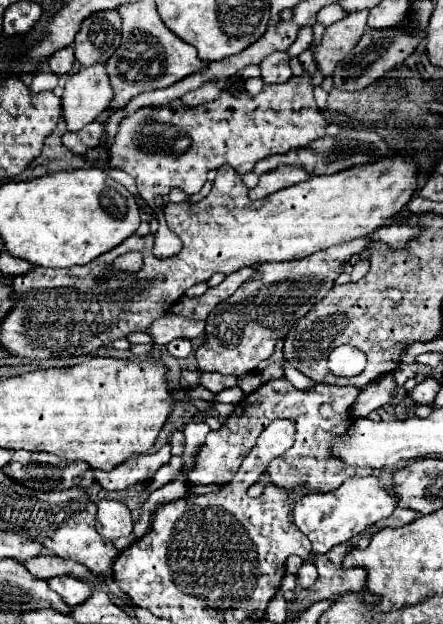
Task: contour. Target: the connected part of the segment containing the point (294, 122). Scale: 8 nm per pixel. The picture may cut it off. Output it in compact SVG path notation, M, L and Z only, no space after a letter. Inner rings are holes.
M305 73L303 77L291 77L283 85L265 85L263 91L253 99L249 99L243 89L235 91L235 95L223 89L217 101L195 107L183 105L181 99L175 99L167 105L153 105L151 111L139 109L121 121L119 131L109 149L109 165L113 169L121 169L131 177L135 177L139 195L149 205L153 205L153 199L157 195L159 197L169 195L173 187L179 187L187 195L199 193L207 181L207 173L223 165L231 165L241 175L249 173L253 171L253 165L259 159L275 153L287 153L291 149L301 149L309 145L313 139L325 135L325 127L329 125L329 121L321 115L313 99L313 87L309 81L311 77Z

